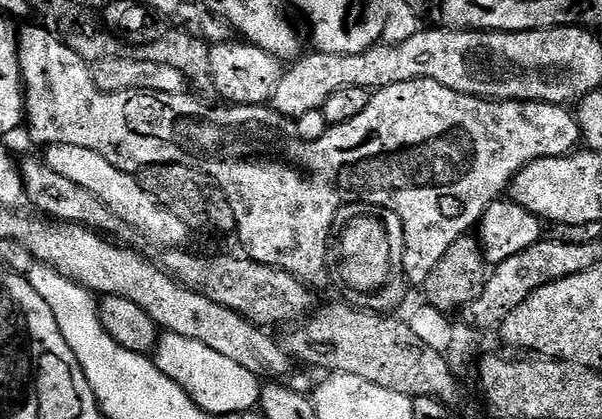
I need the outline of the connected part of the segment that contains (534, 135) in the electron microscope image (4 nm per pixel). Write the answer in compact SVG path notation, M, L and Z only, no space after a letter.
M45 25L38 27L21 28L17 36L18 41L18 64L22 69L22 86L24 88L24 123L30 126L30 135L36 142L46 147L52 145L80 145L80 149L92 149L92 153L100 153L104 161L112 161L116 169L138 173L142 168L156 166L161 163L176 164L198 168L204 174L208 174L226 192L228 201L231 202L235 221L239 226L236 235L242 238L242 247L249 258L257 263L272 265L292 273L301 283L315 285L328 279L328 256L332 251L332 232L334 218L338 210L348 203L370 203L373 207L387 207L392 213L396 213L402 222L404 229L404 241L406 252L402 258L402 269L406 272L407 280L411 284L422 285L428 280L428 275L439 264L449 247L460 237L465 236L471 229L477 228L482 221L482 214L509 188L518 175L520 169L524 169L532 161L544 157L560 157L569 155L579 146L580 132L578 121L573 110L556 103L528 103L525 101L491 101L477 99L474 95L456 93L444 85L440 85L431 79L413 79L396 85L377 88L371 94L368 101L368 109L360 113L347 123L335 123L327 126L324 137L319 139L302 139L298 135L298 124L293 119L286 118L273 106L259 105L257 107L244 107L241 105L221 105L213 111L205 107L198 99L193 99L190 93L173 95L172 93L156 93L155 91L100 91L94 80L91 64L82 56L77 55L68 44L62 42L55 32Z

